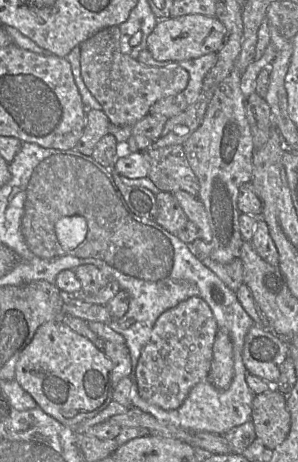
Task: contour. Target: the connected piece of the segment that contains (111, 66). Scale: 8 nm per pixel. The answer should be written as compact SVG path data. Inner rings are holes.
M119 26L104 28L80 44L81 77L94 98L100 103L102 111L109 122L116 126L133 126L149 114L150 108L160 99L176 95L183 91L189 81L189 73L182 67L150 67L145 66L120 51Z

